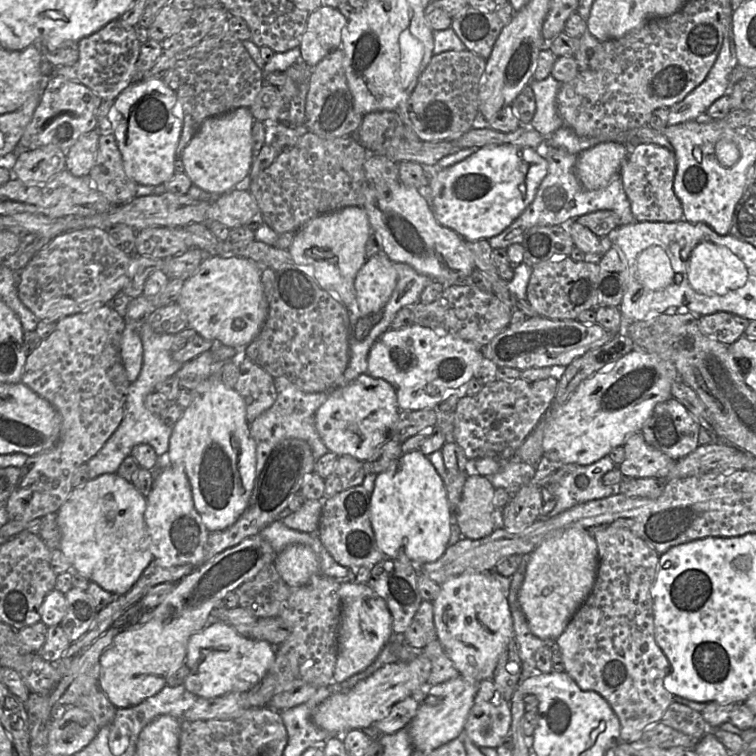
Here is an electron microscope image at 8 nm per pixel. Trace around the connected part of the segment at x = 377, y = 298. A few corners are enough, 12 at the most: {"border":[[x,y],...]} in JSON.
{"border":[[384,253],[370,257],[354,287],[362,316],[381,311],[398,275]]}

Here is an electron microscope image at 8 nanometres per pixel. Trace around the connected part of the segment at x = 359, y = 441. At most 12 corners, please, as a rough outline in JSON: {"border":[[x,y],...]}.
{"border":[[364,373],[330,391],[315,426],[330,452],[366,461],[399,413]]}

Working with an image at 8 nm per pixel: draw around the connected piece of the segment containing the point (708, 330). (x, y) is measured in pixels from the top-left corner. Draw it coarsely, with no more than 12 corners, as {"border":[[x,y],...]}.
{"border":[[728,312],[699,317],[701,331],[732,345],[749,320]]}

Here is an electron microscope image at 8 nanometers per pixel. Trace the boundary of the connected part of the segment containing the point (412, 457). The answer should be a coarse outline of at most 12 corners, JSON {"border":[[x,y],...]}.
{"border":[[421,451],[377,475],[370,518],[385,558],[448,547],[444,480]]}

